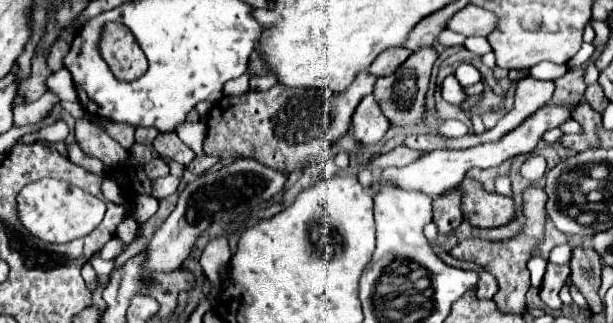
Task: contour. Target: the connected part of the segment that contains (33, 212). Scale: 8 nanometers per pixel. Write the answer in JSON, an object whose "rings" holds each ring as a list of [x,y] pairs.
{"rings":[[[41,179],[31,183],[17,197],[19,201],[19,221],[27,231],[47,243],[67,243],[91,233],[105,215],[105,203],[97,197],[71,187],[69,183],[57,179]]]}

